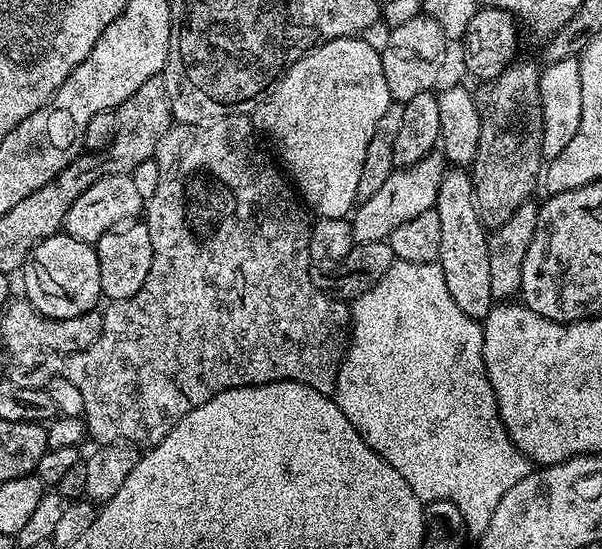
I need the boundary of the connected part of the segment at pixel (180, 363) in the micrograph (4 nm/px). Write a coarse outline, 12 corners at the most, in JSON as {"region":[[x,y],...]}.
{"region":[[243,114],[176,123],[153,266],[28,370],[96,445],[225,390],[334,393],[346,303]]}

